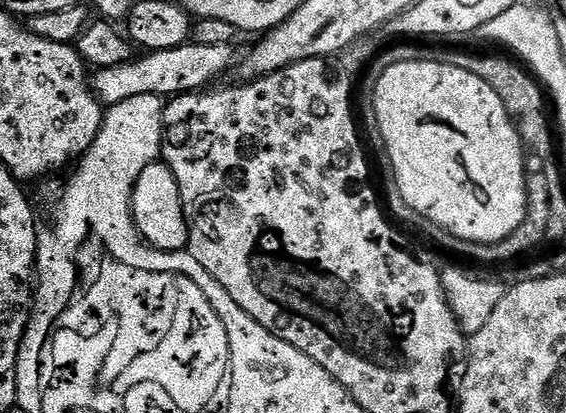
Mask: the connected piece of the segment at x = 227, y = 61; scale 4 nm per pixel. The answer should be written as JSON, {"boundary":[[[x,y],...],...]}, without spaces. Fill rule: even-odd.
{"boundary":[[[193,41],[179,47],[164,49],[158,53],[146,52],[127,63],[96,70],[91,77],[91,88],[102,106],[118,105],[123,99],[135,99],[135,95],[155,95],[172,99],[183,93],[195,93],[212,86],[216,77],[221,77],[233,65],[233,45],[219,43],[216,47],[203,47]]]}

